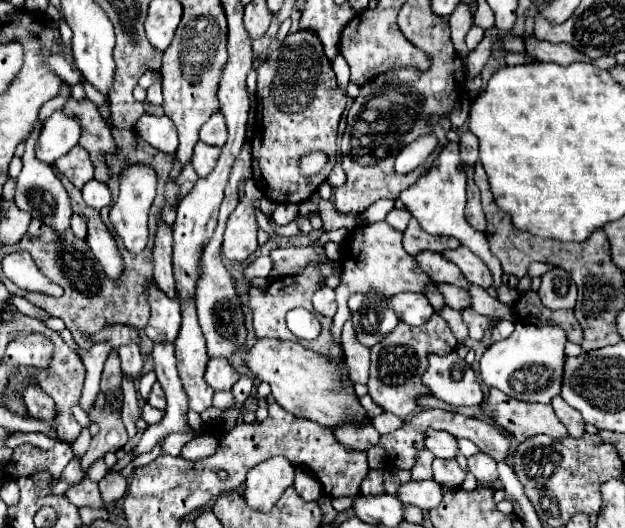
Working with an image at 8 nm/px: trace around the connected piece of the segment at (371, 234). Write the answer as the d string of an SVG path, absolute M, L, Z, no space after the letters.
M386 222L370 224L356 228L344 242L342 242L342 282L336 288L336 300L338 300L338 312L332 322L332 338L340 346L340 334L344 322L350 318L350 310L346 306L348 298L352 294L364 294L370 292L376 284L376 290L388 296L400 294L400 292L426 292L426 286L430 284L430 276L419 267L412 256L408 256L402 248L402 234L388 226Z

